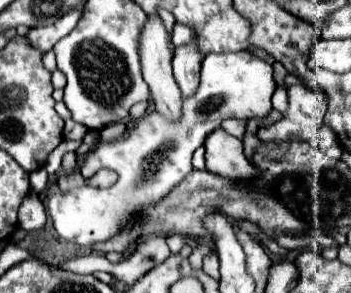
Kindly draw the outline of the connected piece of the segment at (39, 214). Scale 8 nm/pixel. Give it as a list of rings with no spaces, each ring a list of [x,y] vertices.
[[[30,193],[18,209],[18,225],[26,231],[34,231],[44,227],[44,223],[46,223],[46,209],[40,197],[36,193]]]

